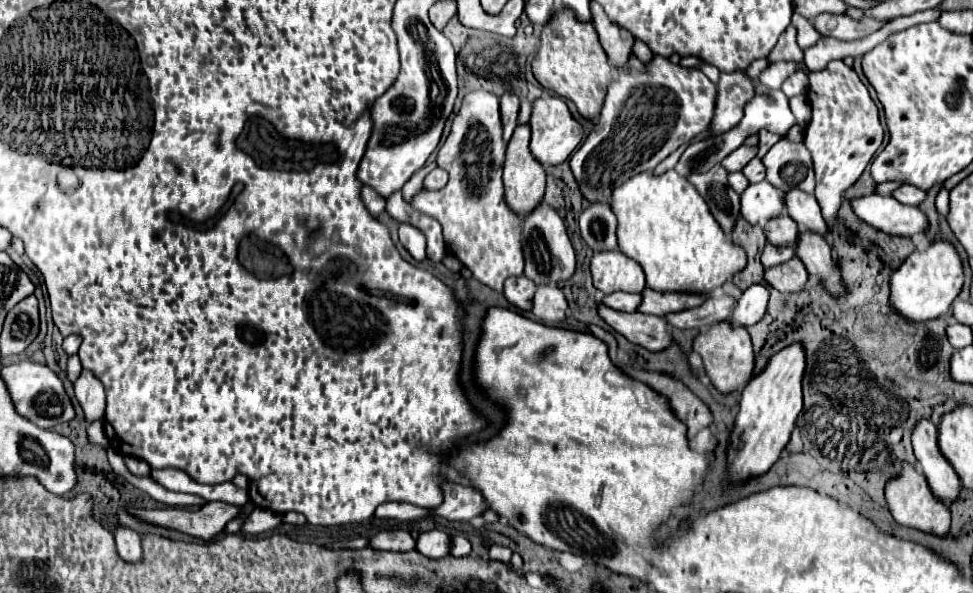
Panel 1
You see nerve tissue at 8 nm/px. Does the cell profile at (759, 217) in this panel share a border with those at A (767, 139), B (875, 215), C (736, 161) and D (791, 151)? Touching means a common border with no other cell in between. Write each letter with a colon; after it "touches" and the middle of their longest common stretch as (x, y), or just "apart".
A: apart
B: apart
C: apart
D: touches (775, 186)

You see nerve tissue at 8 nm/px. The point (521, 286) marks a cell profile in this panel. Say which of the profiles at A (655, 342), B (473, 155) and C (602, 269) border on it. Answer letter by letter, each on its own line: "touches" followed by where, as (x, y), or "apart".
A: apart
B: touches (508, 277)
C: apart

